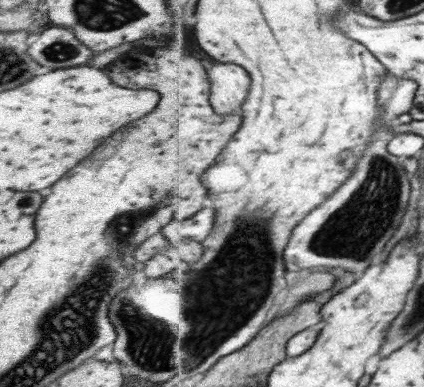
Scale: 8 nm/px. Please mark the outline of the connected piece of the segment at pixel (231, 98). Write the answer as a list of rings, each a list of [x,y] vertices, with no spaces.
[[[217,62],[208,65],[208,69],[214,109],[220,115],[241,113],[253,85],[250,73],[234,63]]]

